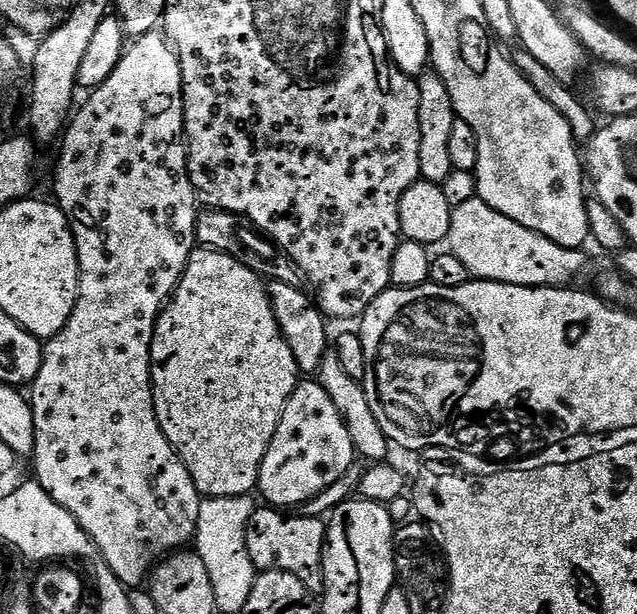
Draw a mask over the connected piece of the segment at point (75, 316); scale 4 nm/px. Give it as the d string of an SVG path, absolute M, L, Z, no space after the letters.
M162 32L145 34L143 38L133 39L125 47L122 58L111 74L94 90L89 91L86 103L73 111L64 133L61 135L62 151L58 154L58 167L54 170L53 201L62 209L70 222L70 230L74 233L74 243L78 249L78 299L76 308L64 324L64 328L55 338L45 343L42 352L42 363L36 380L29 387L28 399L35 414L35 450L32 457L34 464L33 477L84 528L84 532L96 544L98 556L105 560L108 568L116 572L116 576L128 588L138 588L147 581L148 575L159 562L167 556L181 551L182 546L193 543L198 533L200 520L200 504L203 495L199 494L188 468L179 460L172 444L164 436L154 411L154 386L150 383L150 349L154 339L154 325L158 323L158 315L162 307L170 301L171 294L182 279L184 268L188 264L190 254L196 249L196 224L200 213L200 198L194 189L190 173L186 167L186 144L184 135L184 108L182 107L182 73L178 63L178 54L166 41Z

